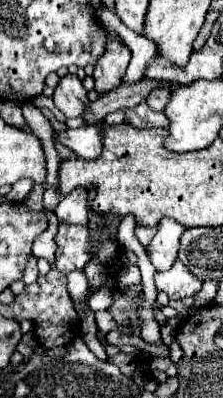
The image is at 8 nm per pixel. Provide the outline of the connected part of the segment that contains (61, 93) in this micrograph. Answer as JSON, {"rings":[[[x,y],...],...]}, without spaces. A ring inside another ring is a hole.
{"rings":[[[71,73],[61,77],[59,85],[55,87],[53,101],[65,113],[65,117],[83,115],[83,111],[91,103],[89,97],[87,97],[87,89],[83,87],[81,79],[77,75],[71,75]]]}

